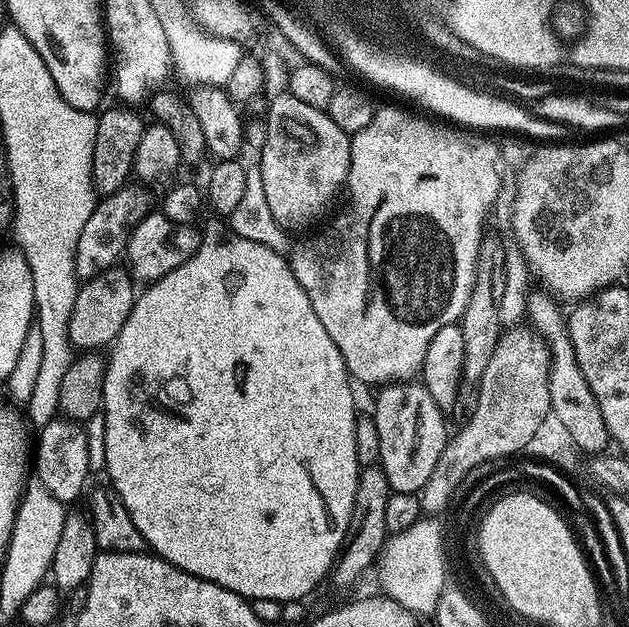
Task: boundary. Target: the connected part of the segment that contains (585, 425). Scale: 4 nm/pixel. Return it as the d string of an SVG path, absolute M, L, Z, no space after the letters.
M530 293L525 300L525 312L532 328L541 334L550 350L550 408L552 415L559 418L568 435L582 455L604 455L611 446L609 429L603 420L603 412L599 412L599 404L587 384L583 380L583 372L579 372L579 364L575 360L575 350L569 336L569 324L566 315L557 307L558 301L548 293Z

